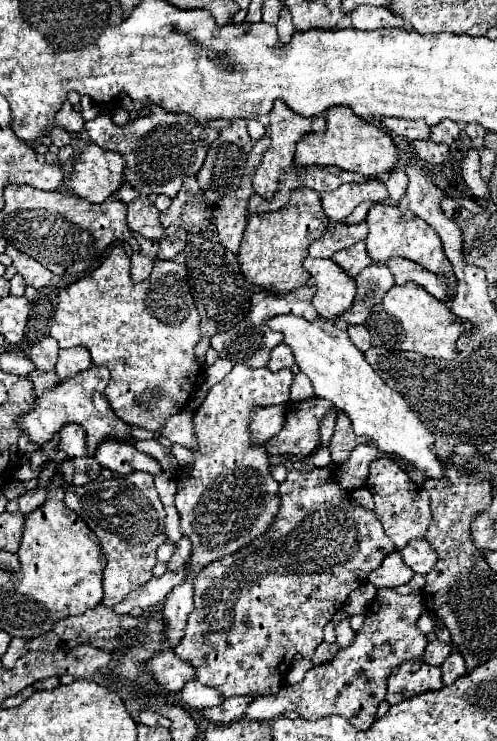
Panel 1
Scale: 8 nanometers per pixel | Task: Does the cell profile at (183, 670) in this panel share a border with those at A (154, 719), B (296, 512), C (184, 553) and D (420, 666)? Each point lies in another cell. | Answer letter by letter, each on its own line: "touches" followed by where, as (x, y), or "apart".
A: apart
B: touches (185, 661)
C: apart
D: apart

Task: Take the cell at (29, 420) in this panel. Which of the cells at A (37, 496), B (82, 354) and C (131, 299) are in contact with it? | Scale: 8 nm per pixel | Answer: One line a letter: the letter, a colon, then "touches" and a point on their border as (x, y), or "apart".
A: apart
B: touches (77, 374)
C: touches (107, 398)

